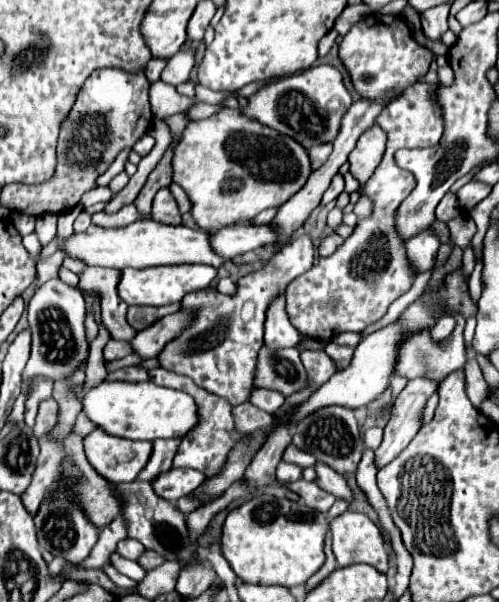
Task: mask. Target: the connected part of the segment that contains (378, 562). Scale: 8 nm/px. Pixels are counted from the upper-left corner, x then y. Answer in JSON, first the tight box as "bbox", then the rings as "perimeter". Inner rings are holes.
{"bbox":[331,511,389,573],"perimeter":[[[345,511],[331,521],[333,553],[339,567],[367,563],[381,573],[389,569],[389,555],[381,529],[363,513]]]}

